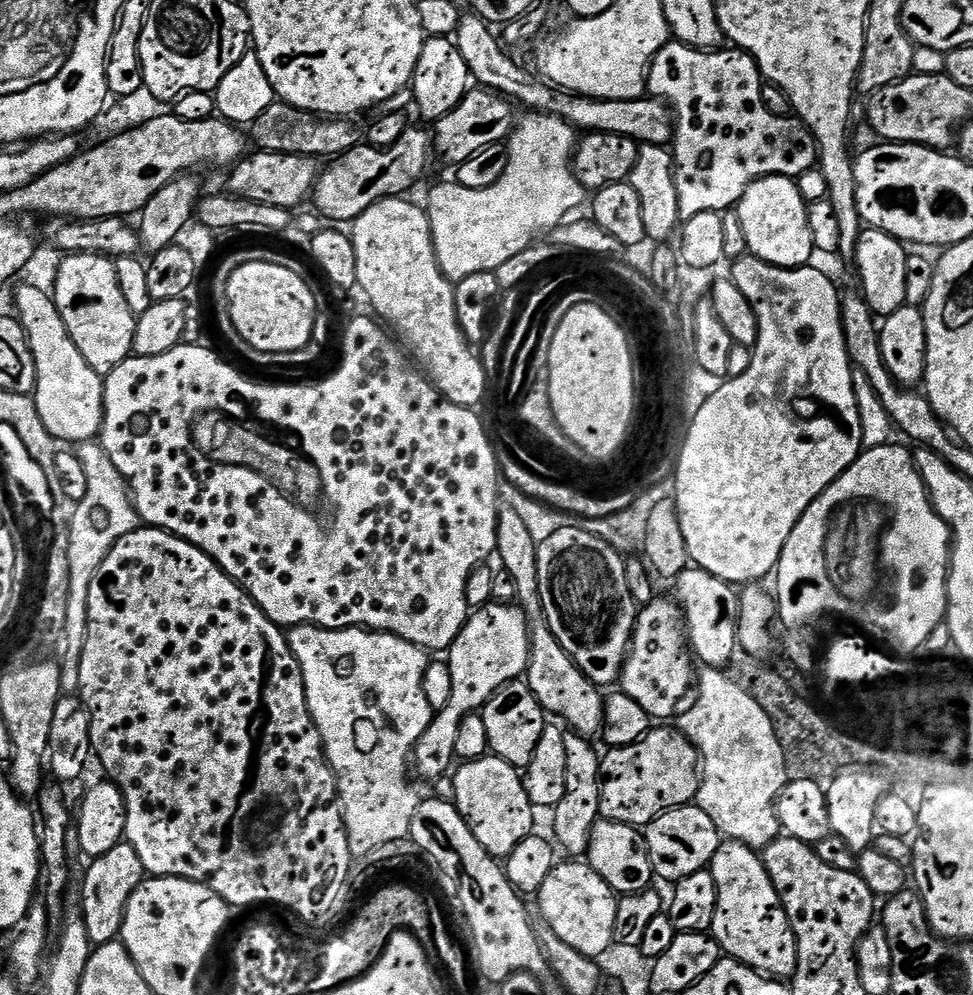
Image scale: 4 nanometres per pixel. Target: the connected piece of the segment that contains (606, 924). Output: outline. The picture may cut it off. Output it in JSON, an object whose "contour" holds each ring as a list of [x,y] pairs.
{"contour":[[[558,862],[550,870],[546,882],[542,882],[540,916],[550,930],[567,946],[578,953],[597,958],[614,943],[614,918],[618,918],[617,893],[587,862]]]}

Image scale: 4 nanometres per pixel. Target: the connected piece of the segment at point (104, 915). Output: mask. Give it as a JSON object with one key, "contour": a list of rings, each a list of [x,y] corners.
{"contour":[[[126,842],[114,846],[107,854],[95,857],[91,861],[88,873],[84,876],[84,921],[86,922],[86,934],[90,934],[93,945],[108,944],[120,935],[120,927],[124,919],[124,911],[138,886],[146,879],[146,873],[142,866],[142,858]]]}

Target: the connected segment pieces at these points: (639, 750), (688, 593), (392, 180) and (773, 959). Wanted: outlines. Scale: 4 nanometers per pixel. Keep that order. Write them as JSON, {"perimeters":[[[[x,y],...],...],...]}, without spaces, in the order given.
{"perimeters":[[[[656,726],[636,744],[625,748],[608,748],[600,758],[600,814],[605,820],[630,824],[643,829],[666,810],[693,803],[700,789],[700,755],[688,738],[675,727]]],[[[690,566],[676,577],[675,597],[684,611],[689,645],[697,661],[707,668],[727,669],[738,652],[737,622],[740,619],[740,598],[737,589],[724,580]]],[[[409,126],[402,138],[389,148],[373,148],[364,142],[345,152],[343,156],[331,161],[332,168],[319,173],[316,187],[312,189],[311,199],[316,200],[316,208],[328,220],[356,220],[370,206],[379,200],[390,200],[403,197],[424,176],[426,162],[434,150],[434,140],[422,129]]],[[[725,839],[714,854],[710,871],[718,886],[718,910],[714,910],[710,935],[719,942],[721,953],[769,978],[792,977],[796,973],[796,935],[761,853]]]]}

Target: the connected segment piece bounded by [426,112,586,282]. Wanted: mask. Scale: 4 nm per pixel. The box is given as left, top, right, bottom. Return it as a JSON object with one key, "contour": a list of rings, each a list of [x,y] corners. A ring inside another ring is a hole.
{"contour":[[[541,112],[526,116],[506,141],[508,165],[494,186],[470,190],[449,182],[436,184],[428,192],[426,211],[436,261],[447,280],[457,282],[472,274],[495,273],[504,262],[535,245],[536,232],[548,234],[561,227],[565,215],[586,200],[585,188],[572,173],[577,129]]]}

